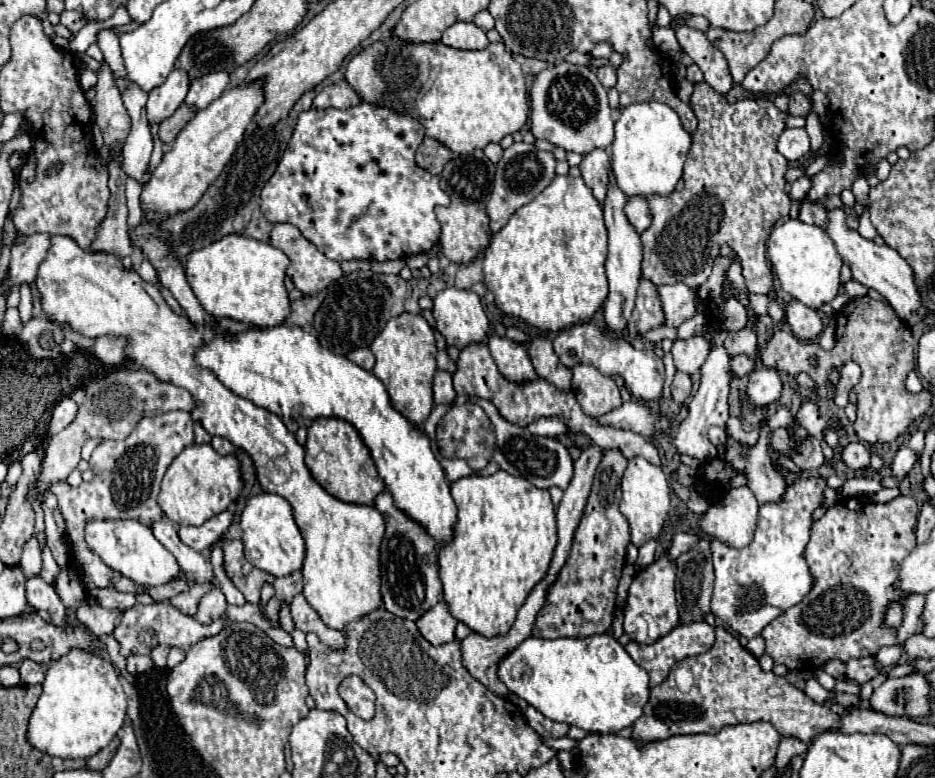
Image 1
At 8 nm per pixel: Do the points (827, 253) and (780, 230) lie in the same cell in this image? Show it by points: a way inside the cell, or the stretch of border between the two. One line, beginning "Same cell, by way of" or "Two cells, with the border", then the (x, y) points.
Same cell, by way of (802, 242)

